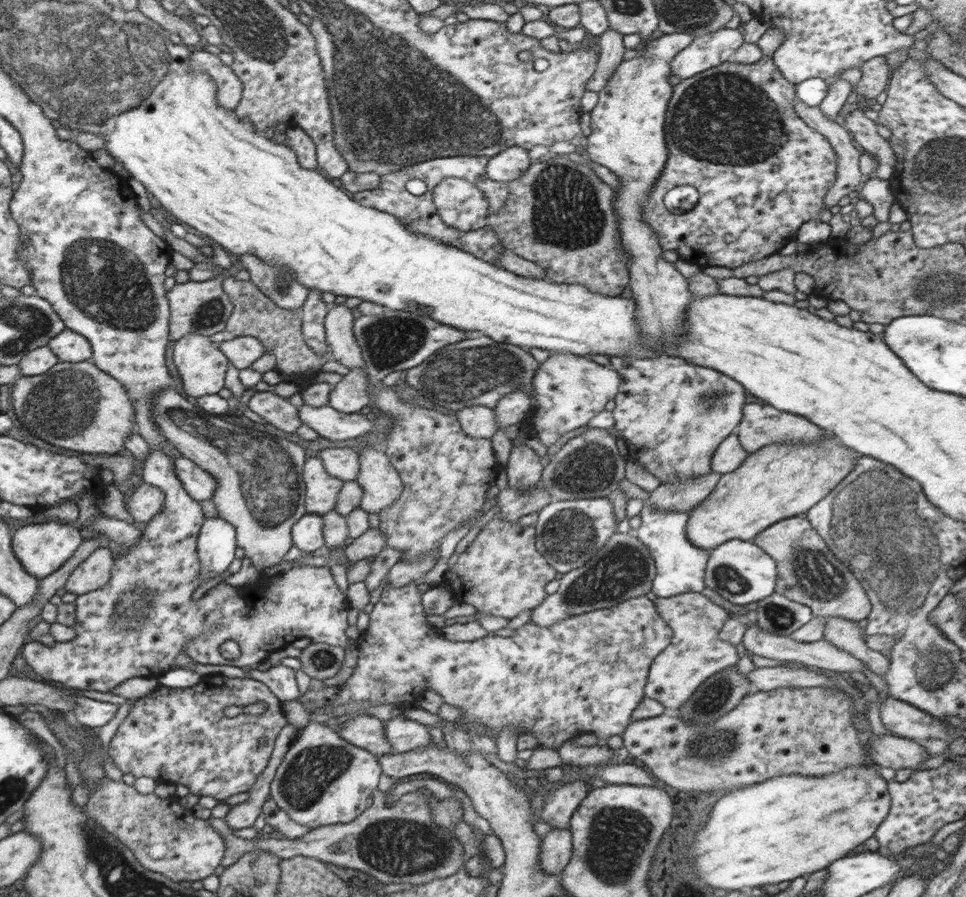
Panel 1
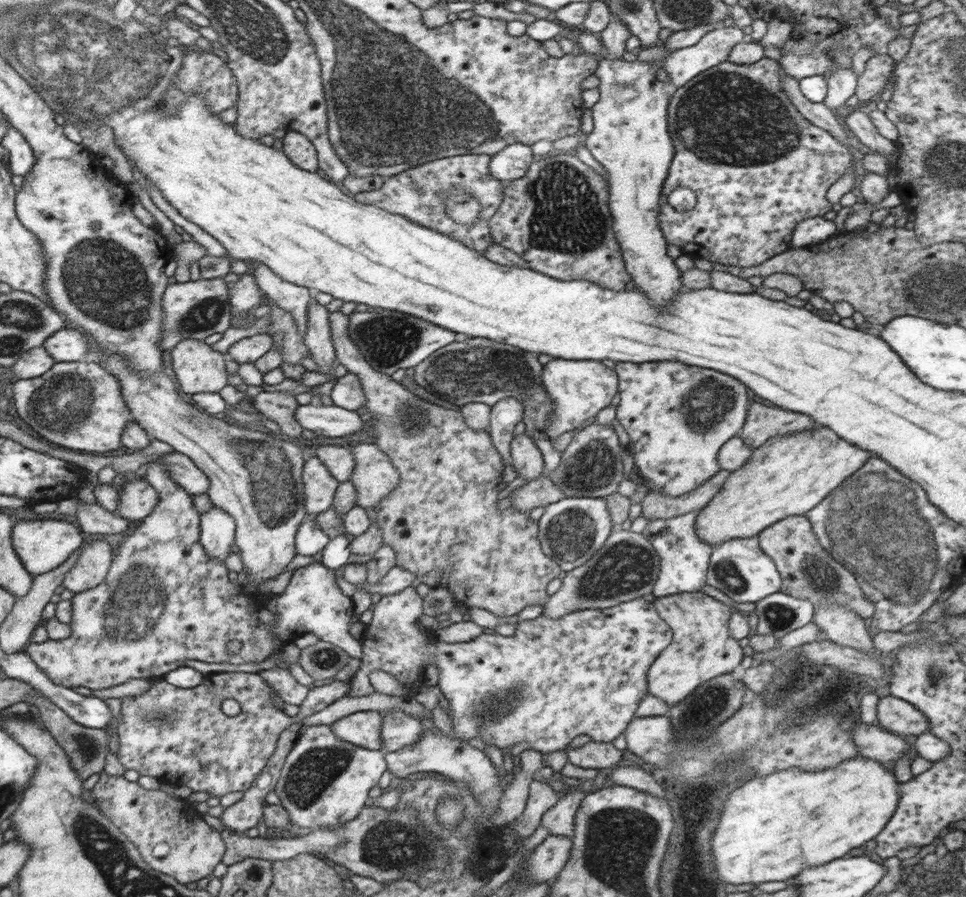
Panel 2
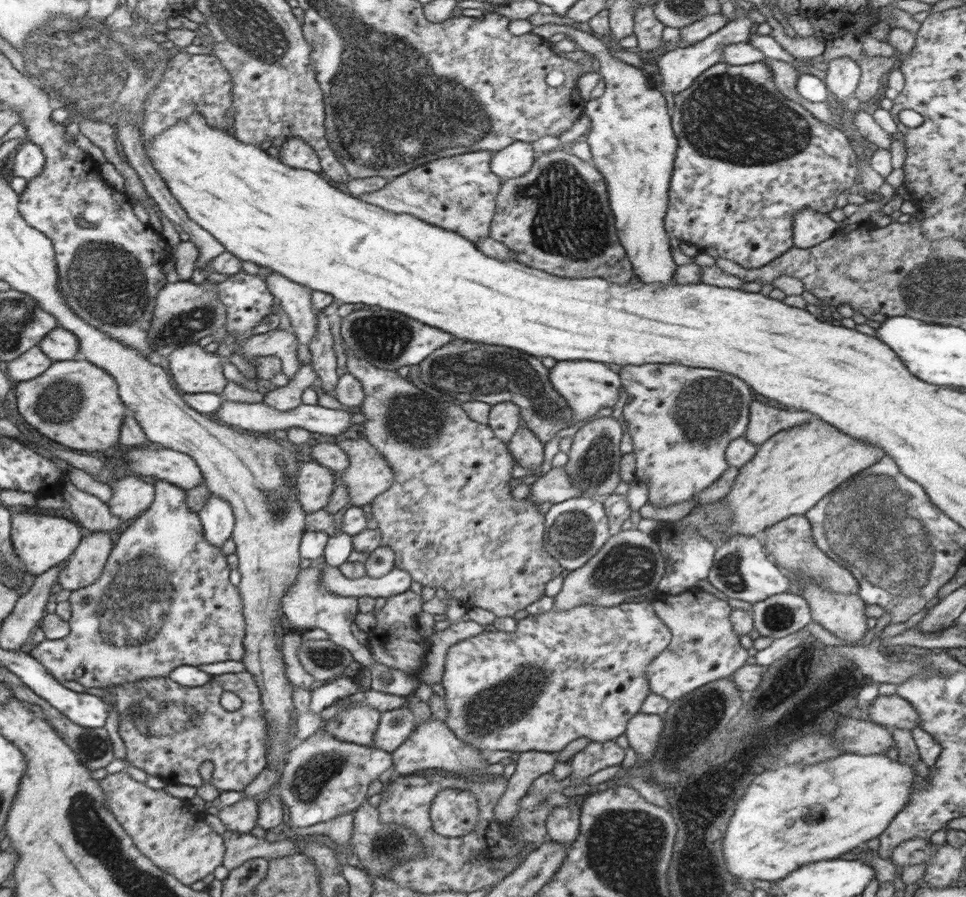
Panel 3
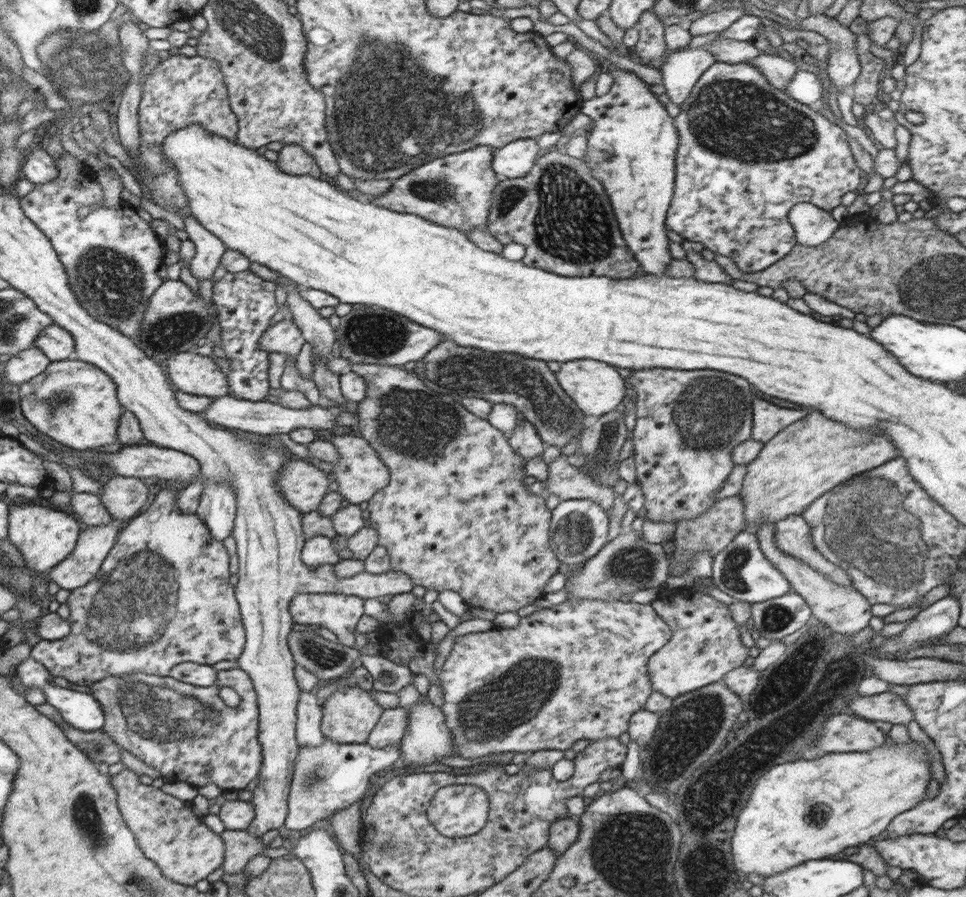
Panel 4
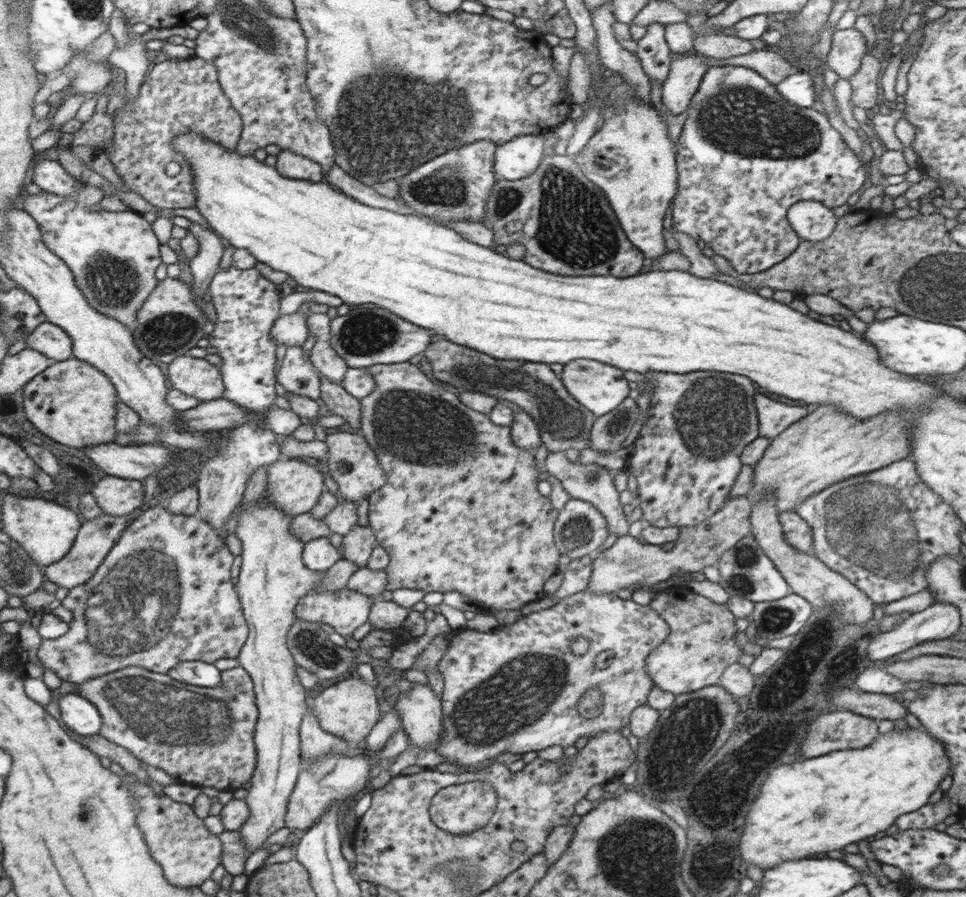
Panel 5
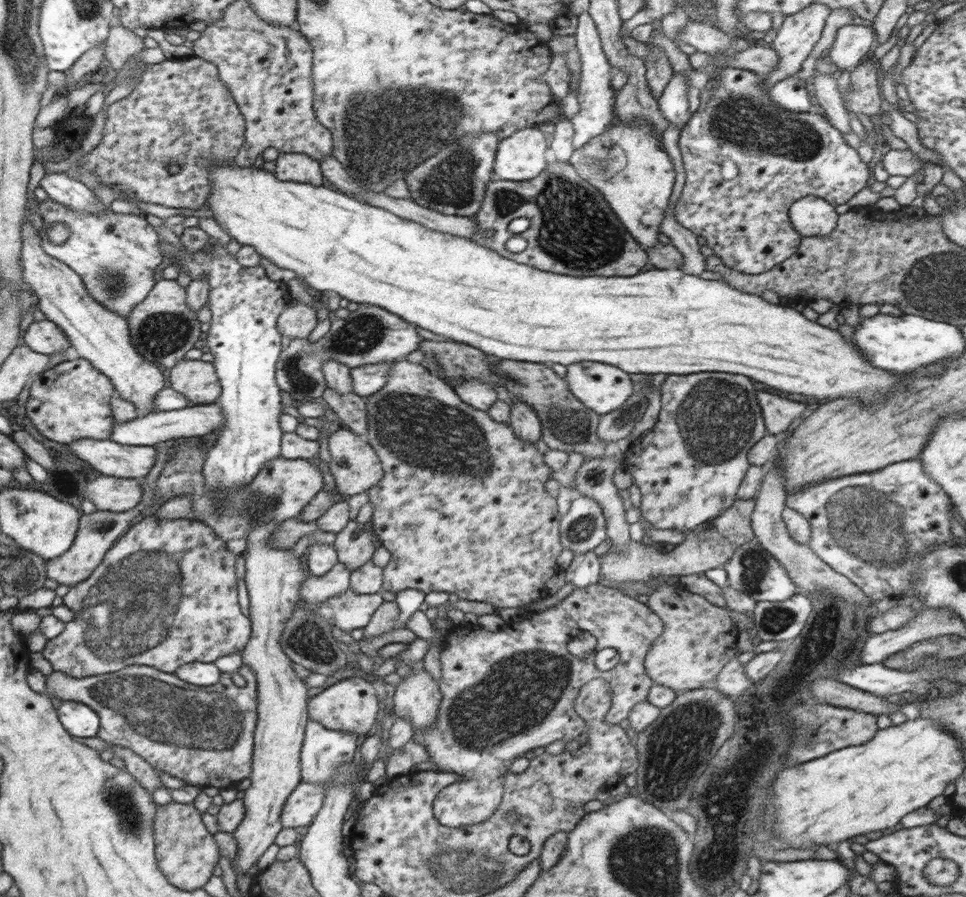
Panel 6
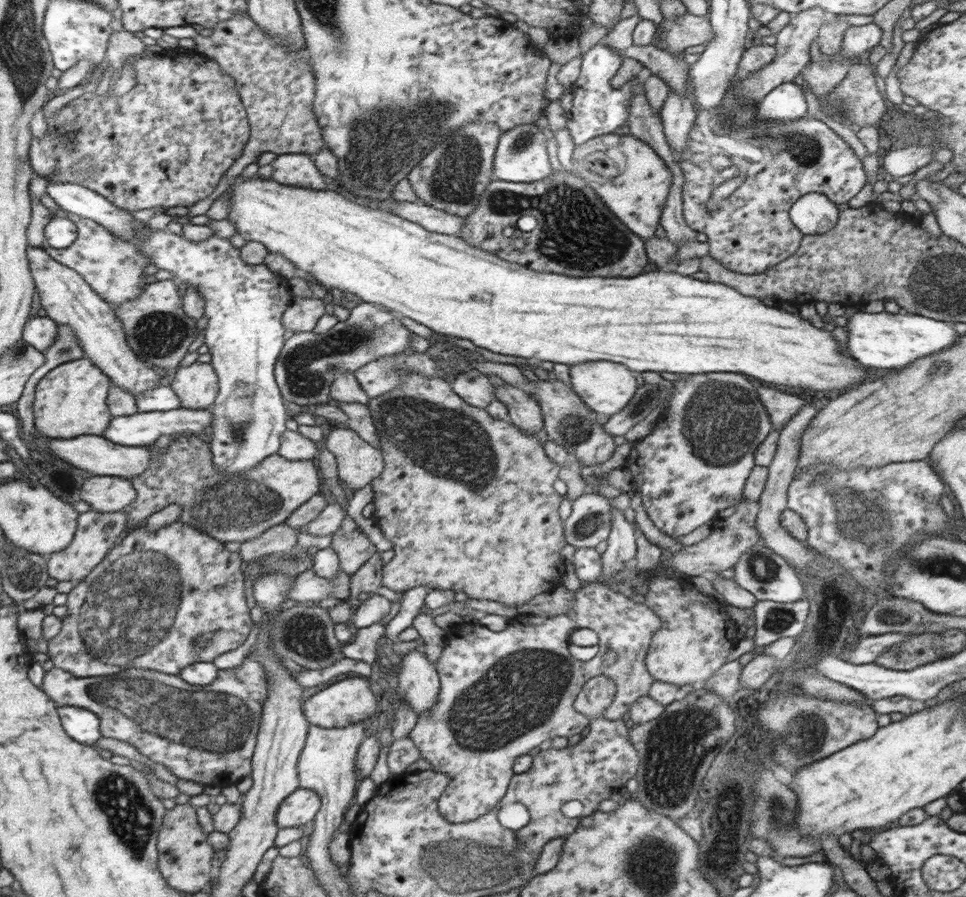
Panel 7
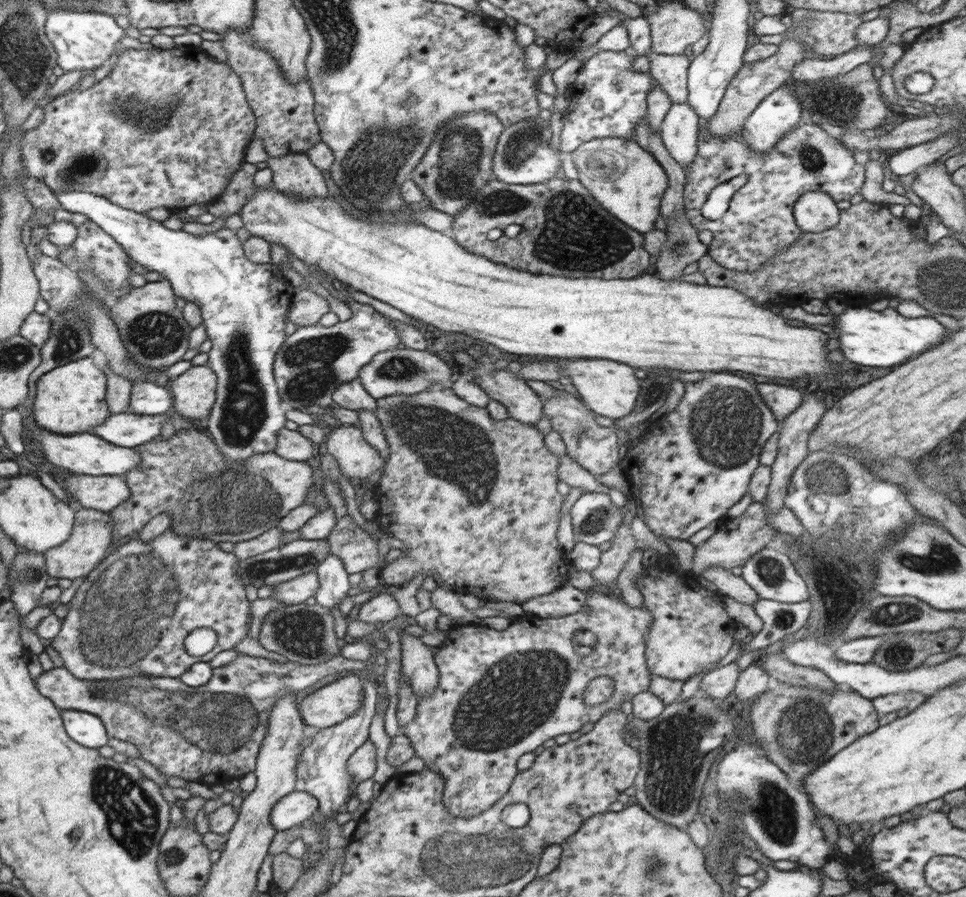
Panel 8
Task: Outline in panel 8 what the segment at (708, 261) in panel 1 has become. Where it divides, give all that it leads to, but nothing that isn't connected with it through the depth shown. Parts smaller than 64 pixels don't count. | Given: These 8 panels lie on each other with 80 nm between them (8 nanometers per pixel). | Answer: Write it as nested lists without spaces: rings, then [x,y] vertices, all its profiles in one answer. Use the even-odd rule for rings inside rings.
[[[699,119],[697,153],[685,168],[685,215],[696,230],[712,232],[708,254],[724,268],[754,272],[770,257],[795,244],[802,230],[793,218],[793,206],[804,193],[821,191],[829,194],[834,202],[850,200],[854,194],[861,193],[865,166],[859,165],[851,150],[822,125],[796,125],[767,153],[759,153],[751,149],[740,132],[733,139],[714,138],[705,129],[707,121]],[[740,174],[748,176],[747,182],[732,196],[723,216],[710,220],[701,215],[702,205],[712,190]]]

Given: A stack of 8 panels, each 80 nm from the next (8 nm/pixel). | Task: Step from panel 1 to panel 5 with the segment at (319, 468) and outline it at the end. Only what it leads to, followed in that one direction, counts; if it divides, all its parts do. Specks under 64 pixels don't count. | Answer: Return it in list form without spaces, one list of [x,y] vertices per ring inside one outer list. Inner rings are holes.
[[[299,459],[268,465],[266,498],[294,518],[310,512],[324,490],[319,468]]]

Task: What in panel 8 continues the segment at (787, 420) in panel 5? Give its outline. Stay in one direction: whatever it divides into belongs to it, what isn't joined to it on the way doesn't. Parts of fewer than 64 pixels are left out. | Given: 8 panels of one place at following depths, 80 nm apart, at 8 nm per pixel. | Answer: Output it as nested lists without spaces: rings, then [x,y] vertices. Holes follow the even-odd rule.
[[[773,383],[758,384],[756,386],[762,401],[774,414],[778,424],[781,424],[786,417],[802,405],[804,394],[800,390]]]

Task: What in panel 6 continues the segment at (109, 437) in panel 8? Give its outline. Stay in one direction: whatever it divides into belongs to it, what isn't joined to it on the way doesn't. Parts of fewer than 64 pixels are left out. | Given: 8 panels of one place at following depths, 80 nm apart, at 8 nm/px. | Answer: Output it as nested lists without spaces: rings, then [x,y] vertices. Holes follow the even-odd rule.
[[[208,404],[187,407],[181,410],[172,411],[155,411],[148,415],[139,416],[138,418],[114,425],[114,434],[111,440],[117,444],[127,446],[155,446],[164,442],[171,444],[173,440],[184,437],[203,437],[206,434],[214,432],[214,430],[224,426],[226,416],[222,414],[218,404]]]

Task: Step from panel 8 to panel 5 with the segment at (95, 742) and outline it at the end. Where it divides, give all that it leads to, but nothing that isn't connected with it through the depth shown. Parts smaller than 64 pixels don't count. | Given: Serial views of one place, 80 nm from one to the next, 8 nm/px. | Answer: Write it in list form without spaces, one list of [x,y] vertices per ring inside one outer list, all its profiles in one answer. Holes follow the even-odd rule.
[[[68,693],[60,696],[62,720],[70,730],[82,736],[99,734],[103,720],[98,709],[82,695]]]

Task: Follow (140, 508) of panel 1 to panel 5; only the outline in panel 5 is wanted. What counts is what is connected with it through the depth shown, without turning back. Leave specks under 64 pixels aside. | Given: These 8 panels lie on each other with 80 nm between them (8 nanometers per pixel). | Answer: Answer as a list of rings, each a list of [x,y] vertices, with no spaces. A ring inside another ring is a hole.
[[[107,475],[91,488],[98,506],[105,514],[126,517],[146,502],[144,480]]]

